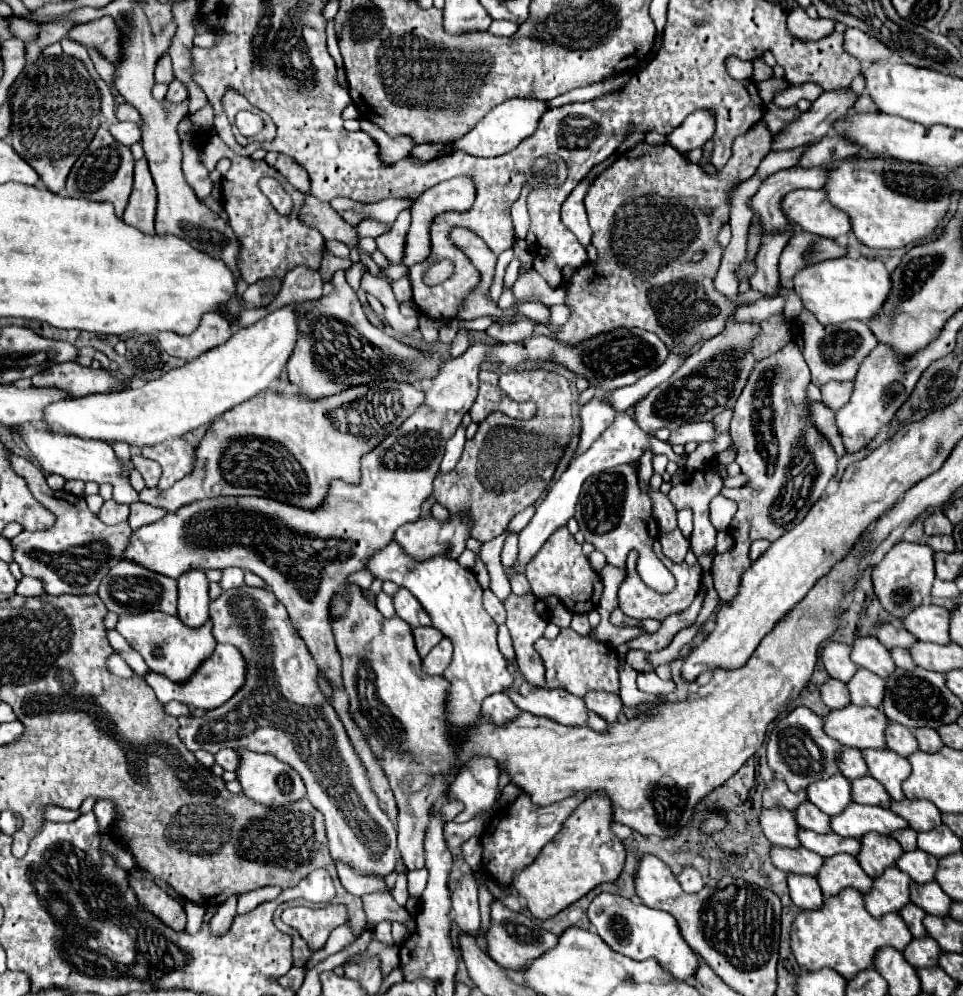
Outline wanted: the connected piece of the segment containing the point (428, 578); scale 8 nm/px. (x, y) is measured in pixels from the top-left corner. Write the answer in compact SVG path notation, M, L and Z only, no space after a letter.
M396 540L382 550L372 552L364 568L378 580L392 580L398 586L408 588L432 618L432 626L438 626L438 630L452 640L454 656L442 674L452 684L446 704L448 722L452 724L454 734L462 732L466 726L472 726L480 716L480 706L486 696L506 692L510 686L514 686L514 680L506 670L506 660L496 646L498 624L482 608L482 588L474 572L462 568L456 560L442 554L426 560L410 558L410 554L406 554Z

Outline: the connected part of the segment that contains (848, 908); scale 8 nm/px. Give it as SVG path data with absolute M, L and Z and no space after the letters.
M846 888L838 896L826 898L820 910L802 912L796 916L792 924L792 952L798 964L808 972L818 972L822 968L832 968L842 974L846 980L854 978L860 970L874 966L874 956L880 948L892 946L900 952L912 942L912 934L902 922L900 914L886 914L888 918L874 918L864 906L864 896L854 890Z

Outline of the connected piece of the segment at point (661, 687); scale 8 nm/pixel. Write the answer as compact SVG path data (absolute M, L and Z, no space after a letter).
M648 672L648 674L638 674L638 688L642 692L674 692L676 684L664 682L654 672Z

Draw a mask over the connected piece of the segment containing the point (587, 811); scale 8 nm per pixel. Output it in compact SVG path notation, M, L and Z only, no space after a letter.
M604 794L586 798L564 822L560 834L548 842L538 858L524 870L514 874L512 888L526 900L526 908L538 920L548 920L594 886L614 882L624 866L624 846L616 834L610 832L612 808Z

